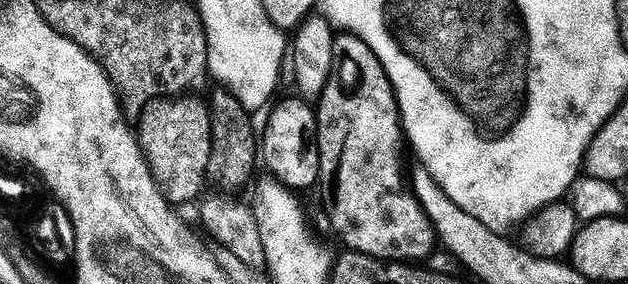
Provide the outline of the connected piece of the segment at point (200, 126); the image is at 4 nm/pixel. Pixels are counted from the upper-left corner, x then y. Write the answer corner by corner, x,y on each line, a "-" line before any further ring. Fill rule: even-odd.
180,95
177,97
157,97
154,101
147,102
142,110
143,117
147,121
143,121
137,125
137,134
142,142
143,152
147,158
155,157
155,145
159,145
159,149
163,149
163,153
167,153
167,169
159,169
154,174
156,180
161,186
162,192
165,194
168,202
173,203
177,197
187,197
191,203
198,202
205,187
203,184
209,181
209,159
212,145
212,111
206,104
203,105
191,95

